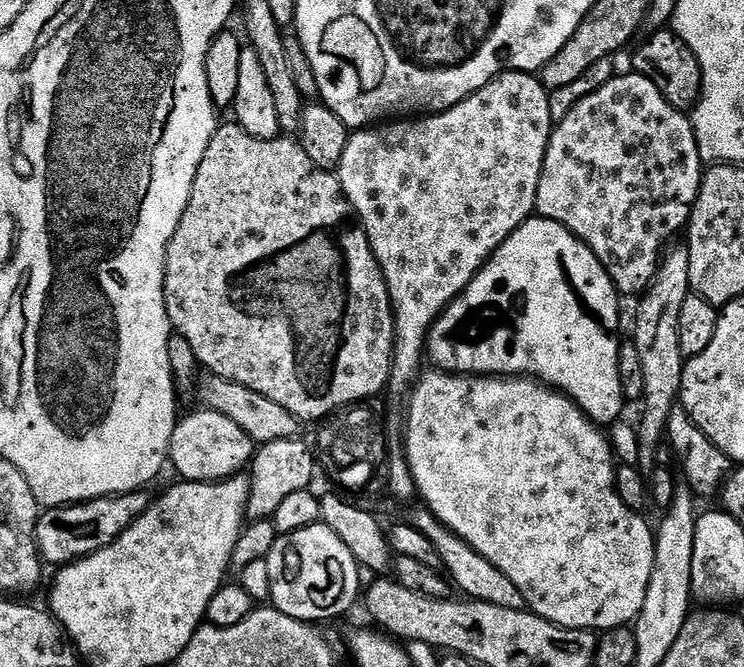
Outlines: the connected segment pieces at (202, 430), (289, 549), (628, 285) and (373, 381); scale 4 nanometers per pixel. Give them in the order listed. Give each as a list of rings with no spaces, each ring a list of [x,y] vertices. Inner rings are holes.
[[[199,410],[192,412],[188,417],[177,419],[176,429],[172,435],[172,441],[168,447],[171,467],[176,467],[176,472],[181,481],[195,482],[197,484],[207,484],[218,480],[226,480],[229,476],[243,473],[251,465],[252,458],[256,454],[257,444],[238,426],[238,422],[230,422],[226,414],[211,410]]]
[[[322,522],[311,524],[302,530],[277,535],[267,562],[270,566],[271,603],[282,614],[295,620],[309,622],[332,620],[335,616],[346,615],[355,604],[357,607],[358,601],[361,599],[360,575],[362,575],[362,569],[360,565],[357,564],[354,554],[350,554],[350,550],[346,550],[346,542],[342,542],[342,538],[338,538],[338,534],[334,534],[334,530],[330,530],[330,526],[326,526]]]
[[[635,74],[627,75],[616,76],[613,80],[606,81],[601,88],[594,89],[589,96],[582,97],[561,120],[559,117],[558,123],[552,130],[552,137],[548,143],[542,174],[538,182],[536,212],[543,219],[553,220],[569,228],[596,255],[602,262],[606,274],[610,274],[617,293],[621,297],[633,296],[633,298],[639,298],[652,285],[652,279],[656,276],[656,269],[659,268],[666,249],[675,241],[672,239],[679,232],[681,235],[687,229],[688,220],[692,216],[692,207],[696,205],[696,199],[700,193],[700,179],[705,174],[706,165],[700,158],[698,142],[692,129],[689,113],[670,106],[670,102],[666,102],[666,98],[662,98],[662,90],[658,90],[658,86],[654,86],[654,82],[650,82],[650,78],[642,78]]]
[[[235,122],[221,123],[217,127],[215,134],[210,138],[210,146],[206,146],[206,154],[202,154],[202,162],[198,166],[198,174],[194,178],[194,186],[190,190],[190,202],[178,222],[178,230],[174,230],[174,238],[170,238],[168,243],[168,253],[164,259],[164,305],[175,335],[186,338],[186,342],[190,342],[190,350],[194,350],[197,365],[201,369],[207,370],[213,376],[220,376],[224,380],[234,382],[238,386],[246,386],[258,394],[266,394],[266,398],[270,398],[270,402],[278,402],[278,406],[286,406],[286,410],[290,410],[290,414],[297,416],[301,422],[308,422],[308,420],[319,422],[330,413],[339,412],[341,408],[371,401],[373,399],[371,396],[378,395],[380,391],[383,393],[387,389],[388,375],[392,369],[392,351],[396,345],[396,325],[392,315],[392,299],[388,293],[380,264],[376,261],[376,255],[372,253],[368,235],[364,233],[364,228],[356,217],[356,211],[352,209],[352,203],[344,197],[339,175],[314,166],[314,162],[310,162],[310,158],[306,155],[304,147],[295,139],[285,138],[283,135],[278,135],[272,140],[254,138],[254,134],[246,134],[246,130],[242,130]]]

